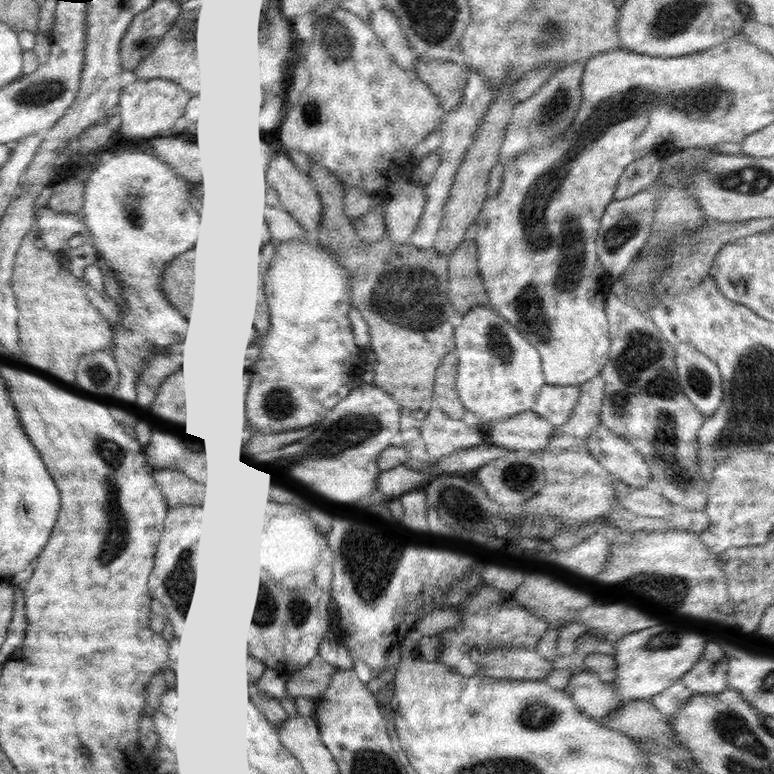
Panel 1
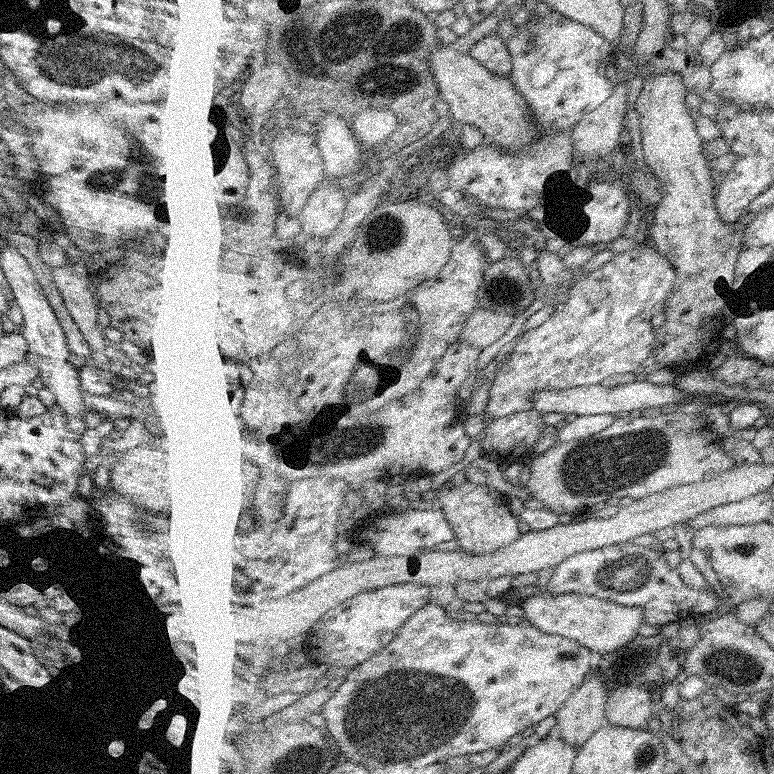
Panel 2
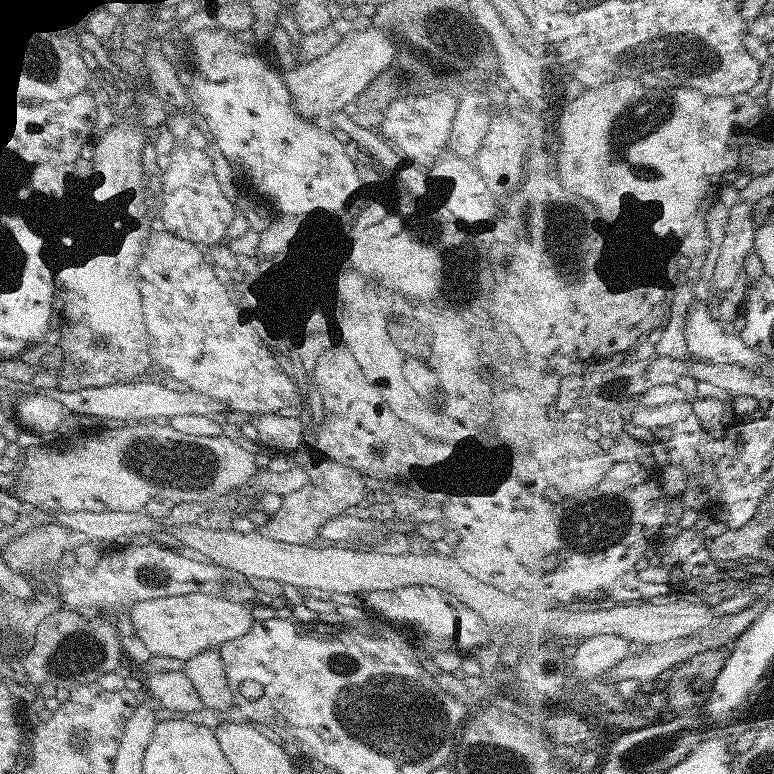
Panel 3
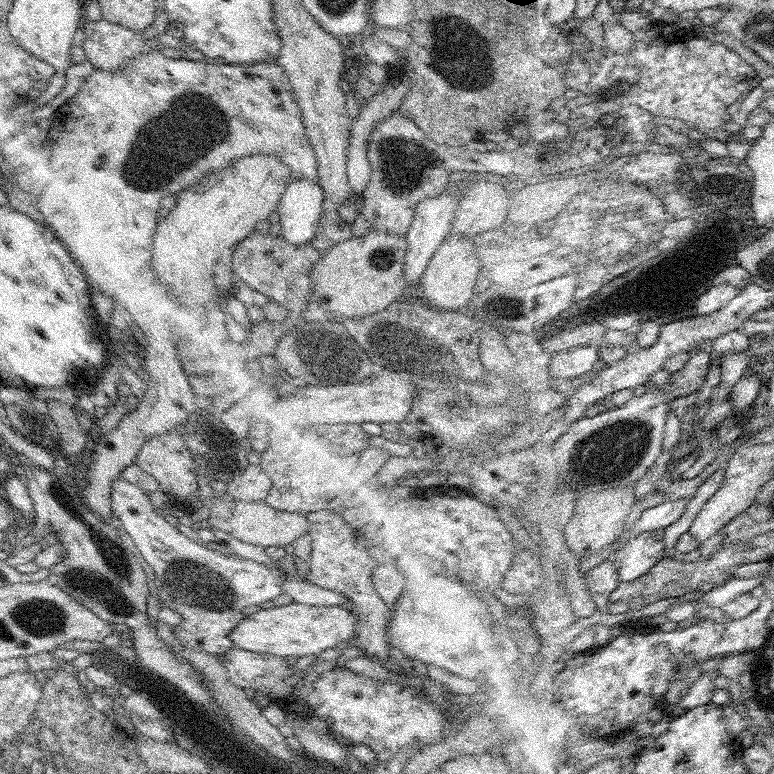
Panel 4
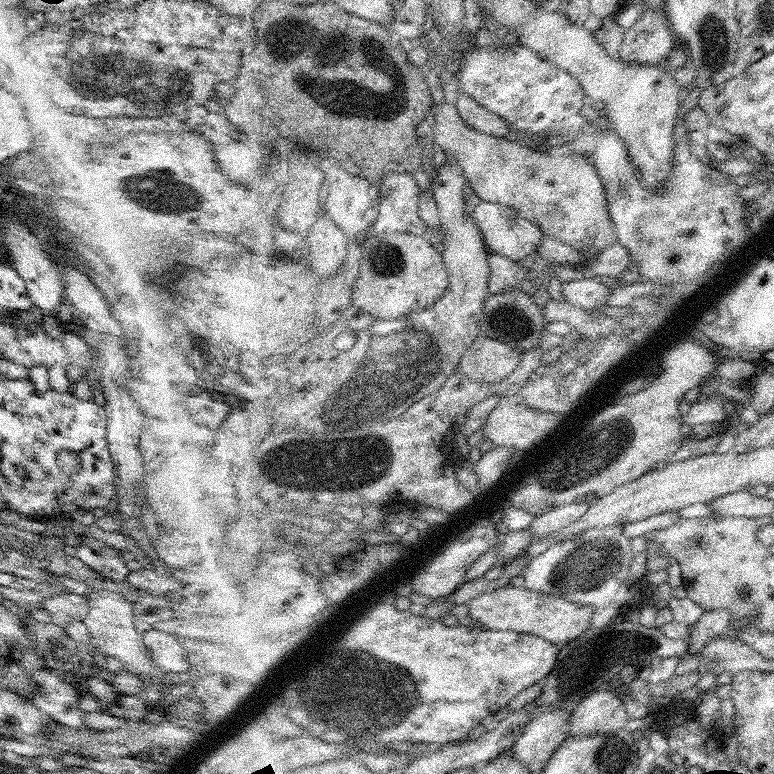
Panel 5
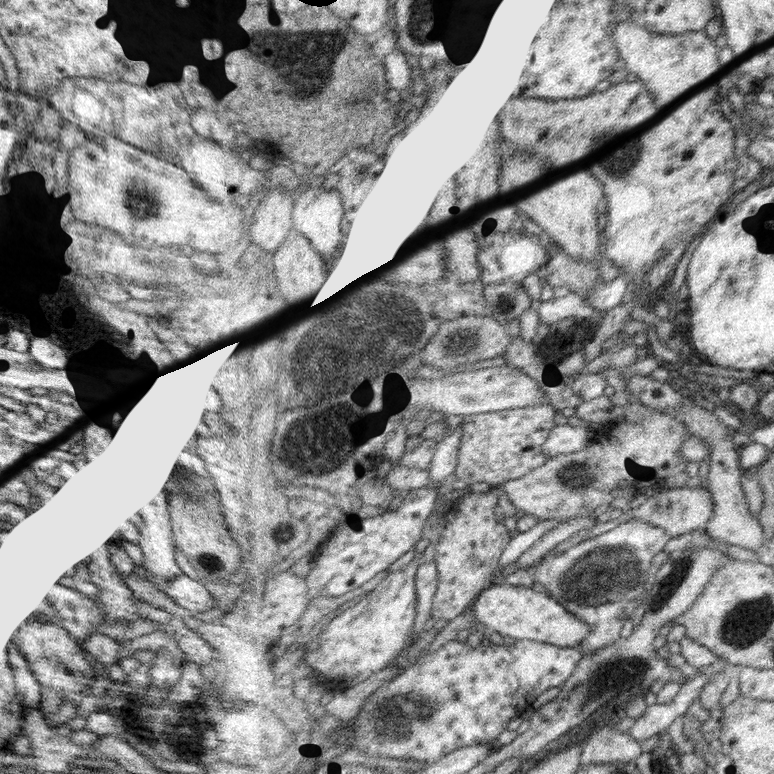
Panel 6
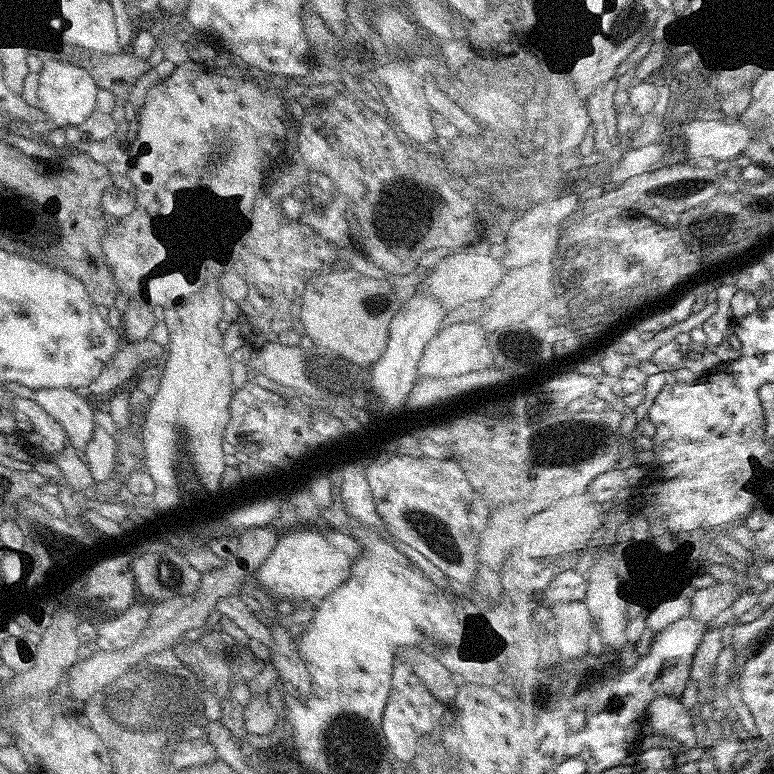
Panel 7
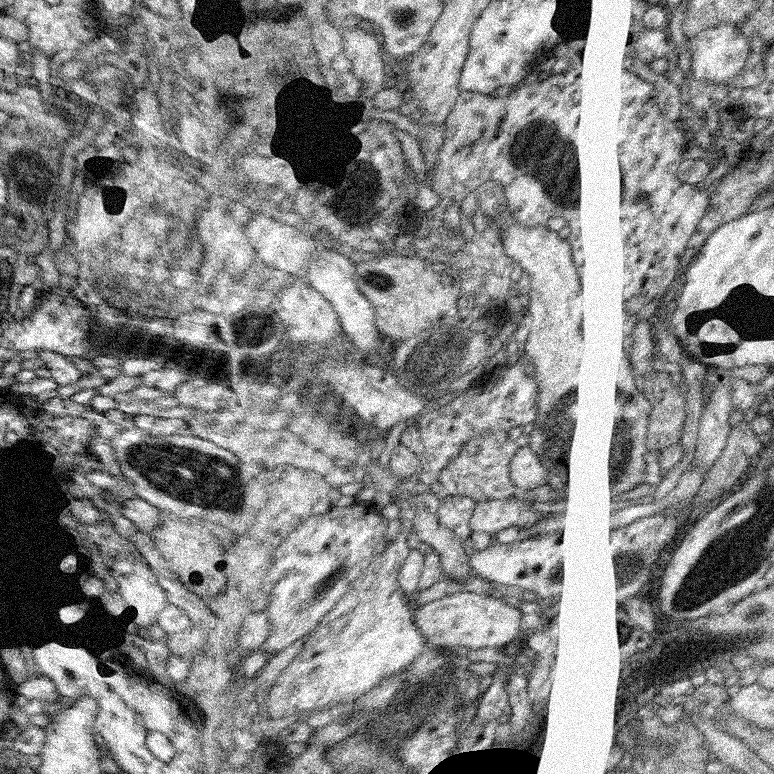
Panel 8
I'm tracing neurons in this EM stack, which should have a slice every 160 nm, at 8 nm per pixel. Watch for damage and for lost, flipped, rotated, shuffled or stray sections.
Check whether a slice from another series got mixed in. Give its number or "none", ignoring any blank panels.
1

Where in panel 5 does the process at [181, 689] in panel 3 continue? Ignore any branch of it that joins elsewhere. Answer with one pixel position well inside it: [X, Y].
[601, 714]

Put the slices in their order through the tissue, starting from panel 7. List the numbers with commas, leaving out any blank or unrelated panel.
7, 8, 4, 6, 5, 2, 3

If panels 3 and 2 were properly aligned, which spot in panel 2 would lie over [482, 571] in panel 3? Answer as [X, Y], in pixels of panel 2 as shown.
[317, 570]

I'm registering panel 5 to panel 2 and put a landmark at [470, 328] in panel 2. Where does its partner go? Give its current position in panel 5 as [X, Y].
[473, 354]

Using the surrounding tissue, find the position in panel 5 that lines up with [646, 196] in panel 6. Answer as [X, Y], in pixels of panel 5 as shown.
[666, 244]

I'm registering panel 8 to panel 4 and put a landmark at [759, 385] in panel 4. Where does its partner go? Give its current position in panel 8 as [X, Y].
[5, 419]

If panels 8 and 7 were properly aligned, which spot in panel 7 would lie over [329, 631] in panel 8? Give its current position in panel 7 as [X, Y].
[415, 566]

